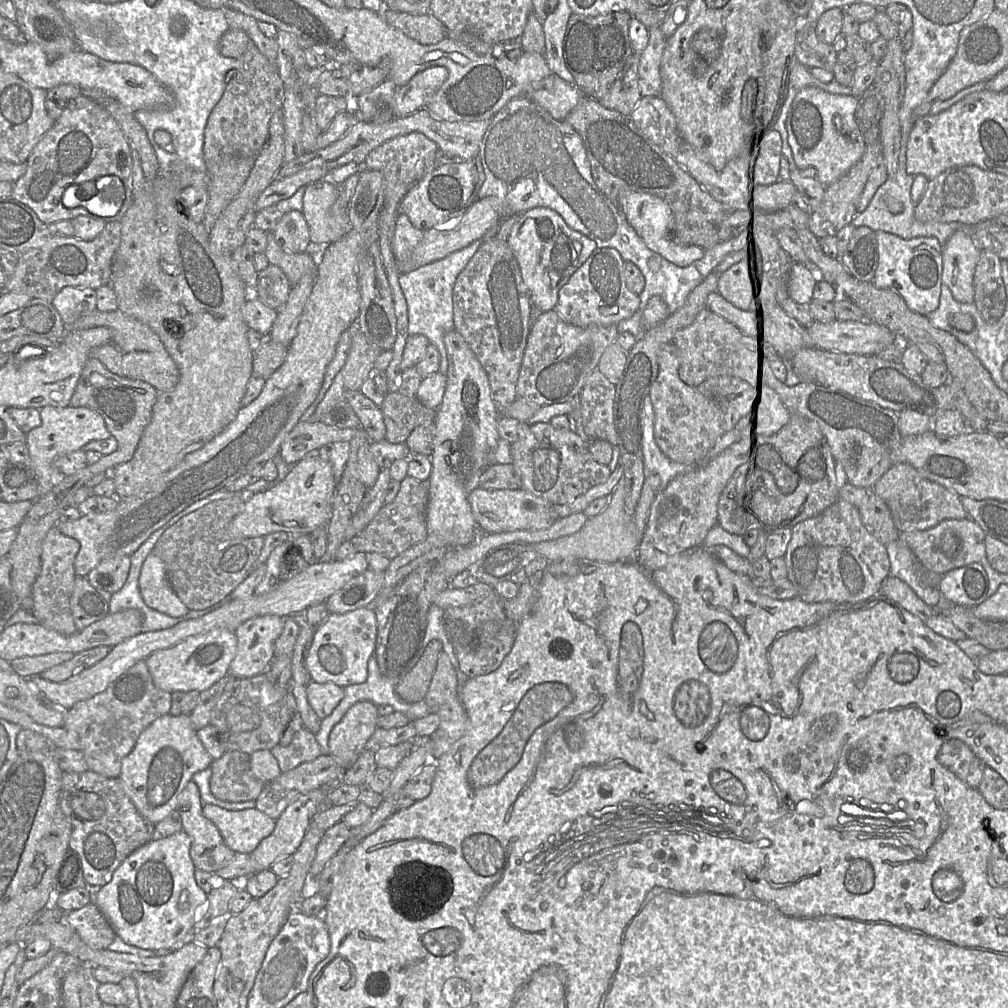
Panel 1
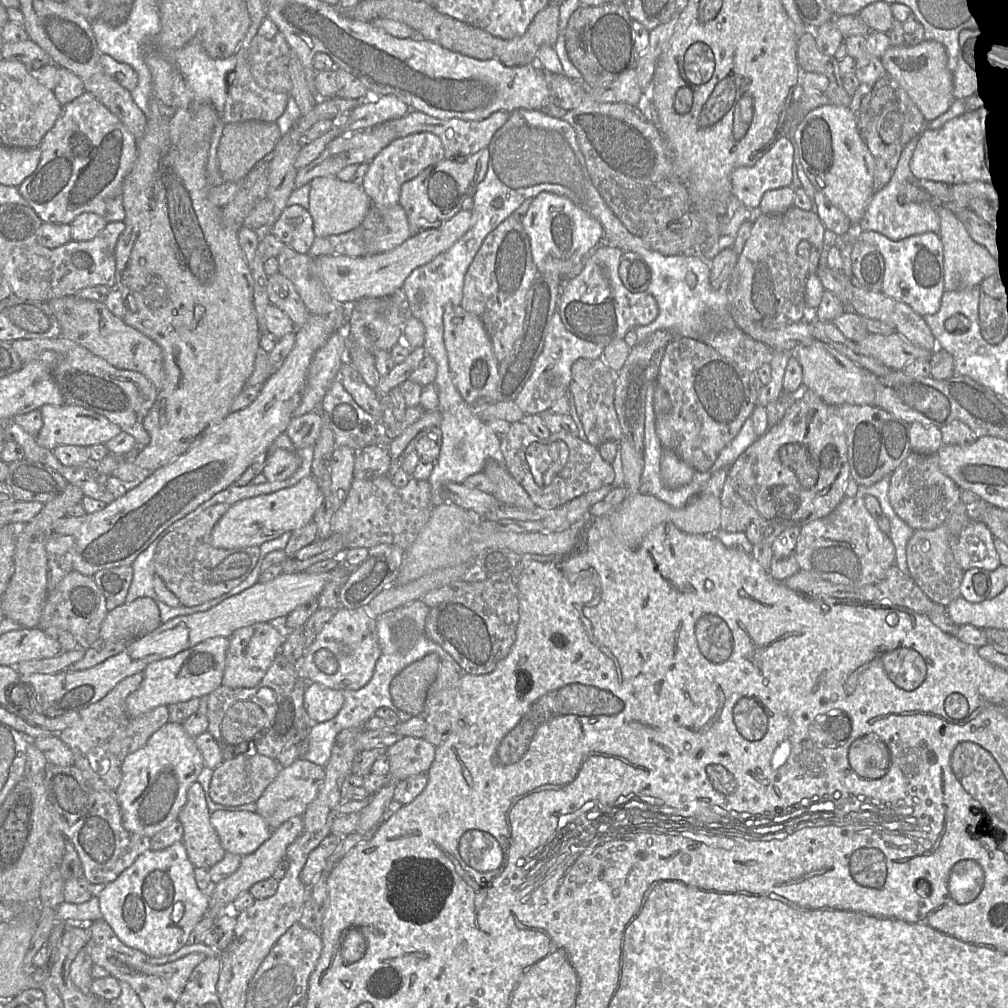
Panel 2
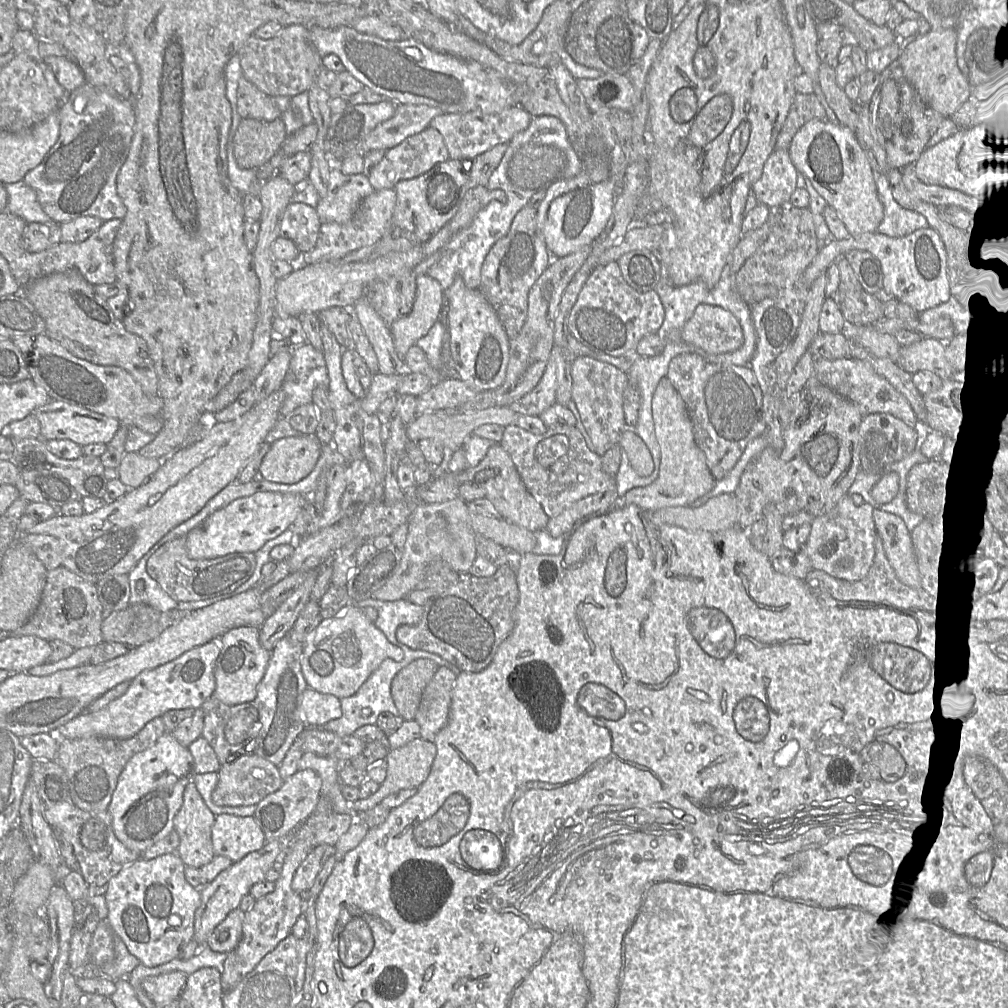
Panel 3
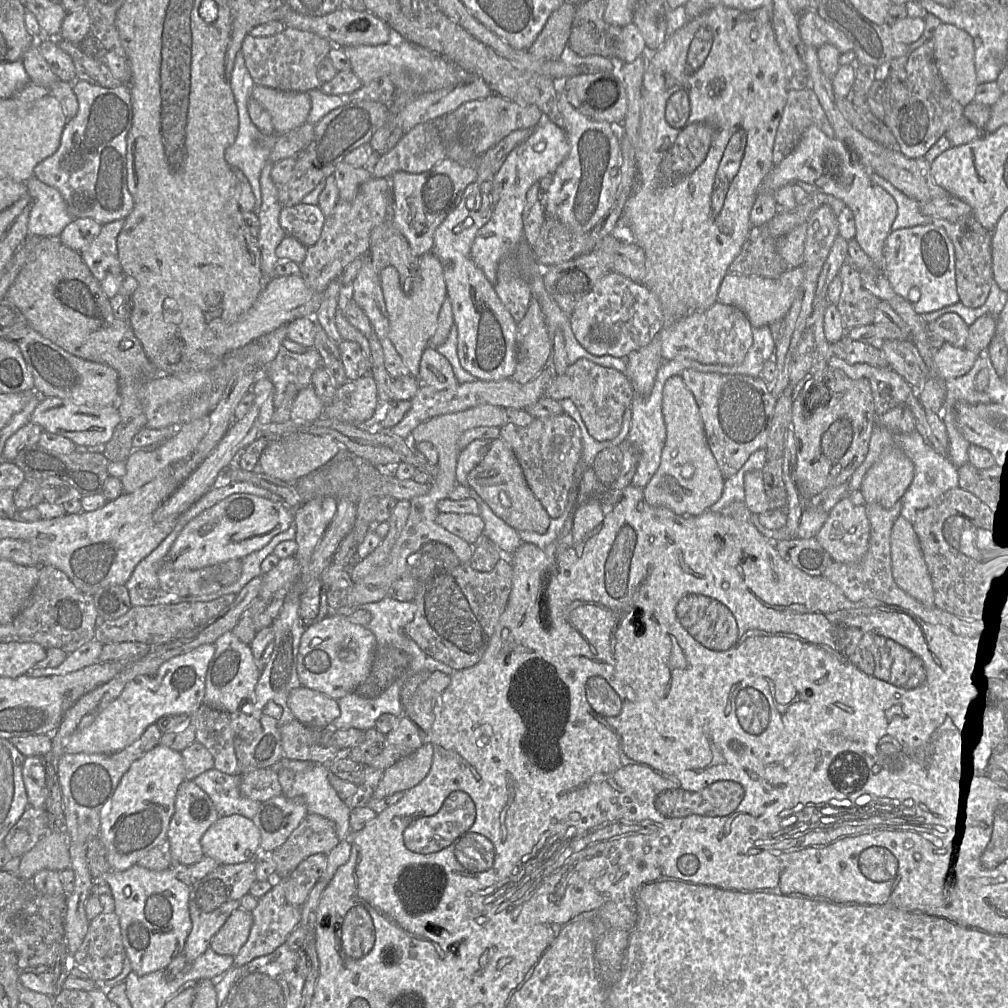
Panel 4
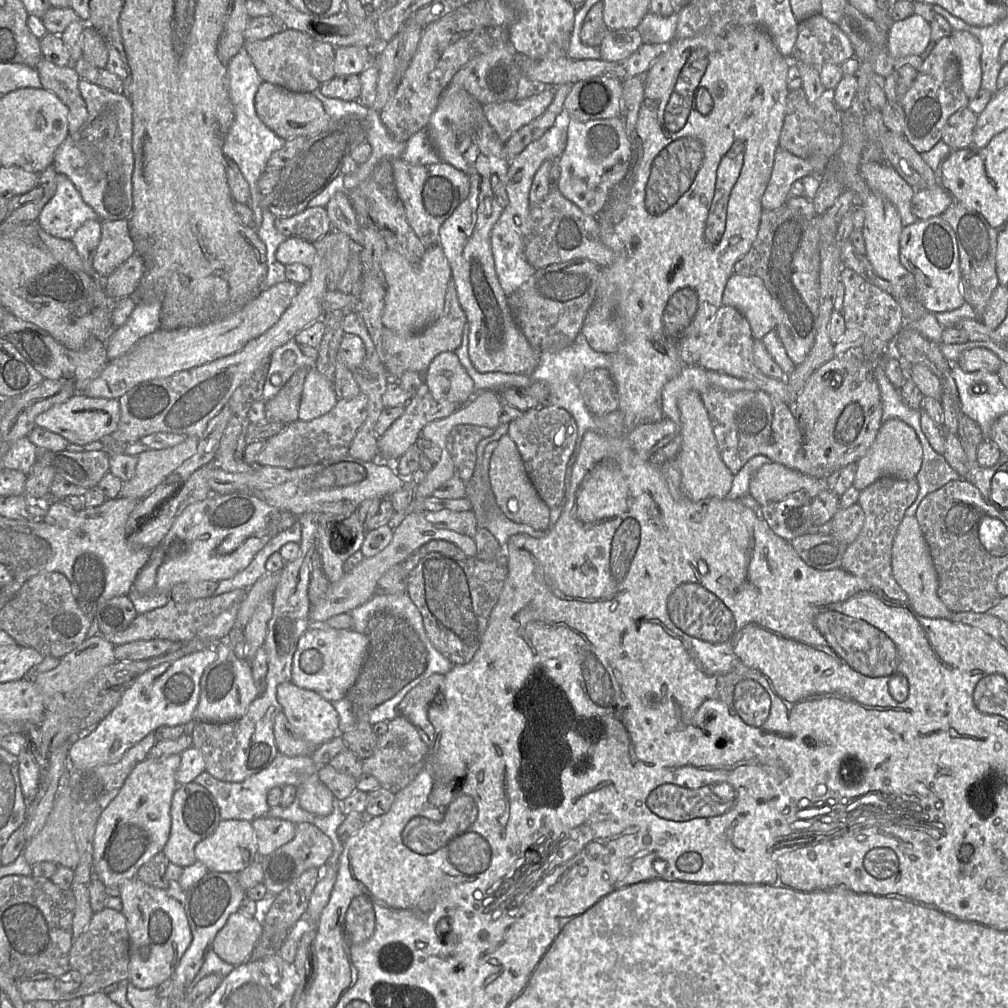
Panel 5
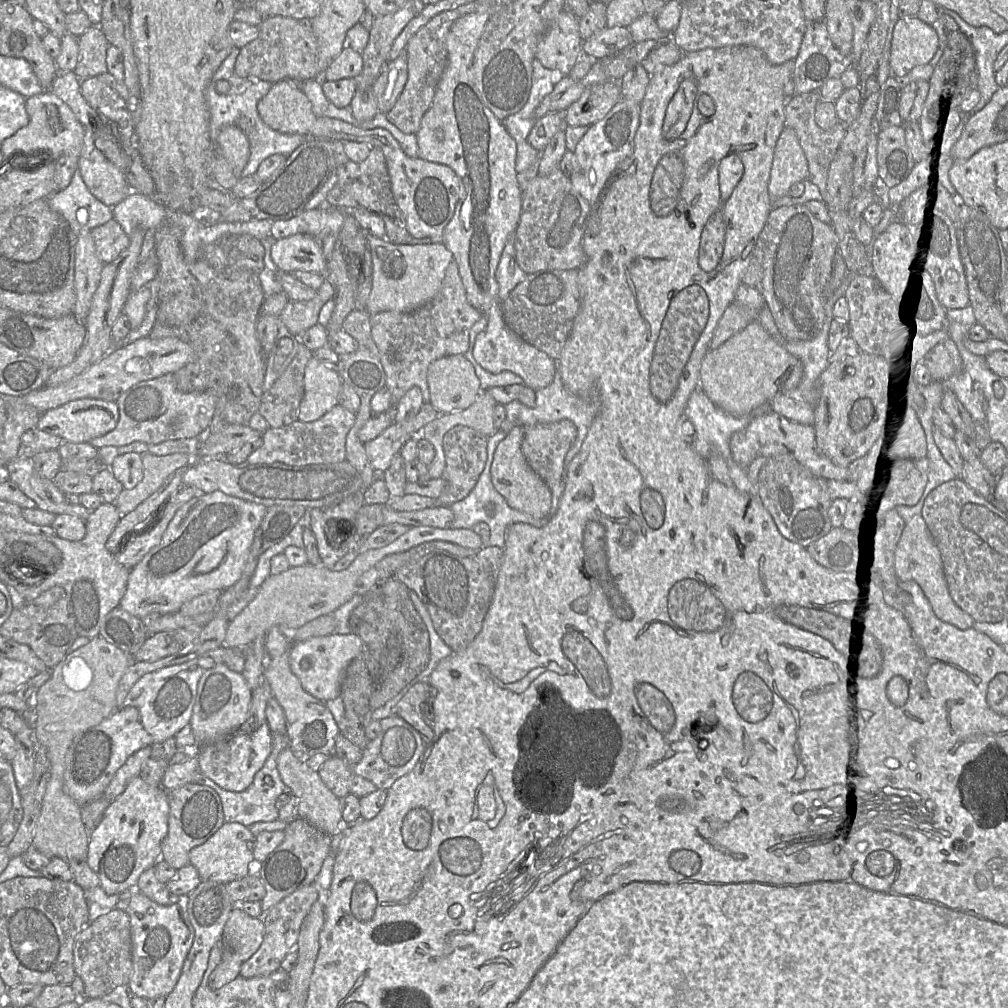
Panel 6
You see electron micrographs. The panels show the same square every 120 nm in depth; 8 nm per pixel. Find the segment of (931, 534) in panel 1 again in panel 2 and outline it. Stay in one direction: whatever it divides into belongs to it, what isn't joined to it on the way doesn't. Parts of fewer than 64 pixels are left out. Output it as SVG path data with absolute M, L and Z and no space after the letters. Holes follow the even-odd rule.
M971 520L953 541L952 552L958 565L963 571L972 568L983 568L988 572L1000 566L999 556L994 546L994 536L981 521Z

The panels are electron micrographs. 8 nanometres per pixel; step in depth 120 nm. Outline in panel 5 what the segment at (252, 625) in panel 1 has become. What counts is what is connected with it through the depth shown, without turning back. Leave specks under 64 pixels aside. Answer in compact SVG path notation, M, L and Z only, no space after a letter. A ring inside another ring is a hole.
M227 640L216 642L217 659L203 672L200 680L200 698L195 710L196 721L212 723L234 721L243 717L257 698L251 663L238 659Z

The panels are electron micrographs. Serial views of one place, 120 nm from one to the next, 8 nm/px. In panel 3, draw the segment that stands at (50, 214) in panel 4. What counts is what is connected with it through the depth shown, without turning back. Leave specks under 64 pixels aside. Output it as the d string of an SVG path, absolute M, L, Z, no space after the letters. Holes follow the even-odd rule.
M23 180L4 185L8 201L6 210L28 223L52 221L42 209L35 191Z

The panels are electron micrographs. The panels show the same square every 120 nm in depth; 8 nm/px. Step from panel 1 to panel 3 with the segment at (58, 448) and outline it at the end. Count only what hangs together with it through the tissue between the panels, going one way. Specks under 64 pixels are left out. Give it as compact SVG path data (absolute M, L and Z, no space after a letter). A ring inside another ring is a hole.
M51 400L49 403L36 407L32 412L40 423L40 438L44 441L67 439L84 447L88 444L107 444L114 437L121 423L111 417L88 409L70 405L66 402Z

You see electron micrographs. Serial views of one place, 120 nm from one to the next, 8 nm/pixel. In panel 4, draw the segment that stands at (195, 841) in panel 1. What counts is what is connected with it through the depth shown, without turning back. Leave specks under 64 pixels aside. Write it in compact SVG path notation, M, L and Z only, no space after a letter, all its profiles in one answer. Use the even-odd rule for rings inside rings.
M193 780L182 782L176 794L175 813L171 818L167 836L174 864L192 866L204 858L201 839L219 817L214 803L206 792Z

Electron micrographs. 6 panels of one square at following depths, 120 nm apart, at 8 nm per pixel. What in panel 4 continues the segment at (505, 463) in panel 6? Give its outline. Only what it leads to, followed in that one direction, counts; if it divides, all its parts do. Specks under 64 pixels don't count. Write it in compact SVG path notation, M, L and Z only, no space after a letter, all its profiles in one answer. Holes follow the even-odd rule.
M501 438L491 441L486 456L469 472L467 484L498 518L514 530L538 534L547 532L551 518L529 488L514 452Z

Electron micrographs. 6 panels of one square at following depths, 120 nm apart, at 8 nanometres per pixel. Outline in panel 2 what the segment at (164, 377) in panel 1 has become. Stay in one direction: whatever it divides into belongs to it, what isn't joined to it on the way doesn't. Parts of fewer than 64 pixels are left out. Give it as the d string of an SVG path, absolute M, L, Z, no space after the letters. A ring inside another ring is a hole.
M63 296L50 300L48 305L59 322L62 337L84 347L117 369L141 373L158 391L163 387L161 348L152 339L125 324L122 318L112 314L103 302Z

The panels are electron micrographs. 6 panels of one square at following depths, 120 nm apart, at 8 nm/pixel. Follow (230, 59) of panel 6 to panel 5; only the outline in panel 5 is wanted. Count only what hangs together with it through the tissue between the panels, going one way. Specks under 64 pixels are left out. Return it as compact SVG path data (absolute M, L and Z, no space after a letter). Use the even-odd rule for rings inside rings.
M244 48L230 60L226 78L235 117L228 130L222 152L225 158L236 163L249 186L249 206L253 213L253 219L256 221L256 227L258 227L262 220L262 210L259 206L261 192L258 189L258 180L267 169L267 162L272 153L281 149L286 140L269 129L256 113L254 98L263 80L257 73L251 58Z

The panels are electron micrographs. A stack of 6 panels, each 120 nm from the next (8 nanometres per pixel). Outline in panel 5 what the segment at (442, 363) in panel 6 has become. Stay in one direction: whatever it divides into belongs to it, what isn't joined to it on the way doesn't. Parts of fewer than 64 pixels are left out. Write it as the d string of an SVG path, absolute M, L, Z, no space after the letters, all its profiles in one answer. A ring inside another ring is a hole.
M443 352L434 357L425 374L424 384L435 400L459 406L467 404L476 393L472 378L454 352Z

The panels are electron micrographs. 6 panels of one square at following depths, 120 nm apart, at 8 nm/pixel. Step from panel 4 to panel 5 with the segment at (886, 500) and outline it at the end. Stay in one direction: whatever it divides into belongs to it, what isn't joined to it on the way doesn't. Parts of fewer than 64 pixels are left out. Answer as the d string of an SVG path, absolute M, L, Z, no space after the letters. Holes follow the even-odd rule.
M899 419L883 422L876 438L866 454L857 461L857 470L852 486L864 490L881 477L889 476L908 480L915 478L922 463L922 447L912 427Z

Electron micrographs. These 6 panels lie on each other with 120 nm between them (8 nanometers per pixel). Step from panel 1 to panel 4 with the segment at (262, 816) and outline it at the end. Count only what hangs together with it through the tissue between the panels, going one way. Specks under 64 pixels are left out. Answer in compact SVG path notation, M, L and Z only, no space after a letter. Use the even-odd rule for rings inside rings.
M234 814L219 817L201 839L204 855L220 865L255 860L260 852L260 831L252 819Z

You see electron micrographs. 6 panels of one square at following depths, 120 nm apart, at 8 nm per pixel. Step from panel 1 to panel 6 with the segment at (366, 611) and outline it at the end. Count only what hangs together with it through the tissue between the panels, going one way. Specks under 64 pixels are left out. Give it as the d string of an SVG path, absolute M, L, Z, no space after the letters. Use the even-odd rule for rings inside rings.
M337 634L312 637L293 642L290 650L290 669L302 687L315 698L326 702L340 697L341 684L347 667L360 653L362 640L356 634Z

